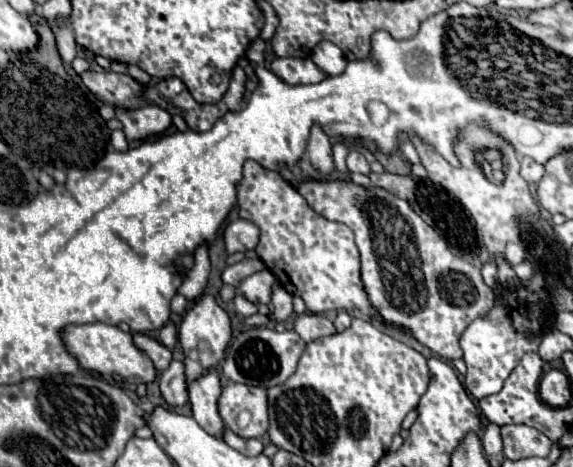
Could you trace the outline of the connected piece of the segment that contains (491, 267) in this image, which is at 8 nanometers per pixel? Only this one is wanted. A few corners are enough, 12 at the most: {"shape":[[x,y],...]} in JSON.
{"shape":[[483,265],[482,276],[488,286],[498,284],[497,267]]}

